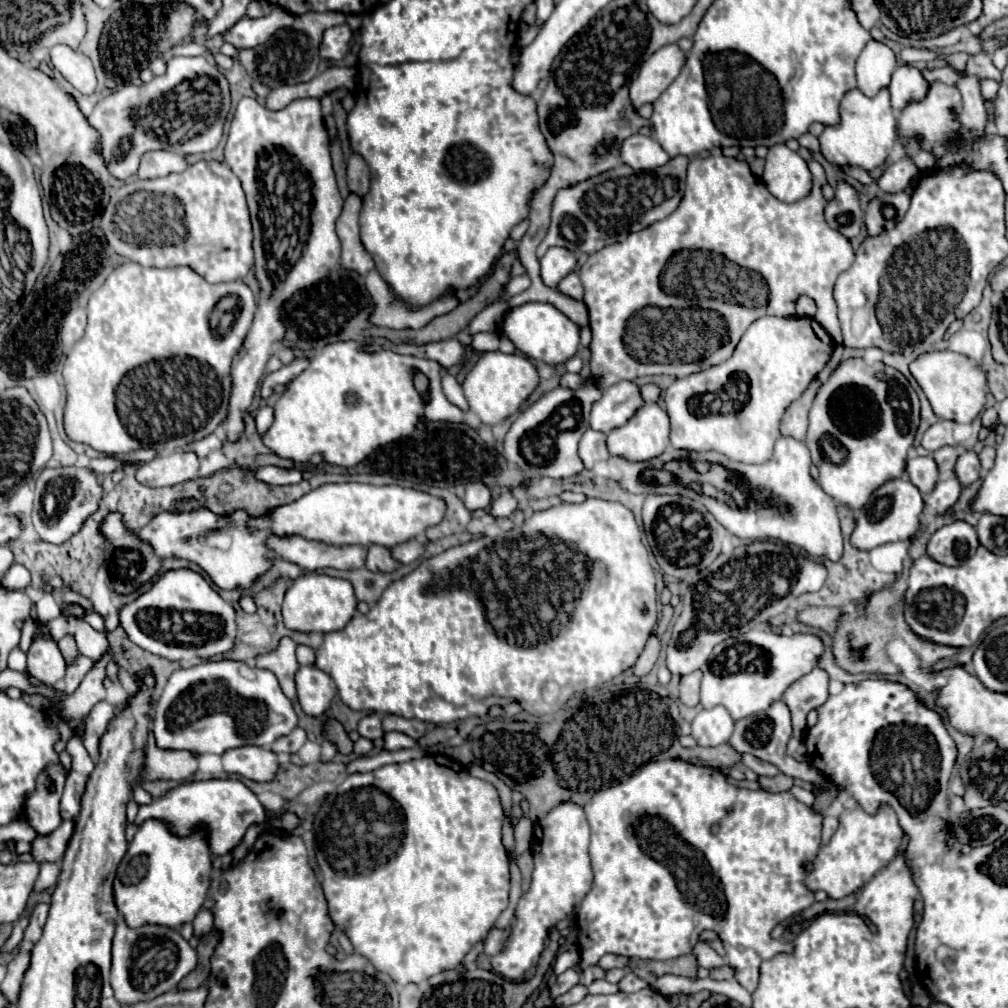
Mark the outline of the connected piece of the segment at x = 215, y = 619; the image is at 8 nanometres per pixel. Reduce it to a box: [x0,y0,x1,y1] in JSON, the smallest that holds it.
[120,568,236,660]

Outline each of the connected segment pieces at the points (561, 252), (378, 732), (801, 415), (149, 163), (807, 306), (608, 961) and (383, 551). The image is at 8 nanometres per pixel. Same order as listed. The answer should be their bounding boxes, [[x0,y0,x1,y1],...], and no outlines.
[[540,248,576,288],[358,714,384,740],[780,380,820,440],[138,150,186,180],[796,296,816,318],[598,954,630,970],[364,544,398,572]]

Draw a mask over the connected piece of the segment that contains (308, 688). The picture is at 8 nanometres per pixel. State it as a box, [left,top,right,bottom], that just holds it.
[296,666,336,716]

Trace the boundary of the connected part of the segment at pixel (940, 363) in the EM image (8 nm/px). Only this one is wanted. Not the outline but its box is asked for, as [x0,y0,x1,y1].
[910,350,986,424]

